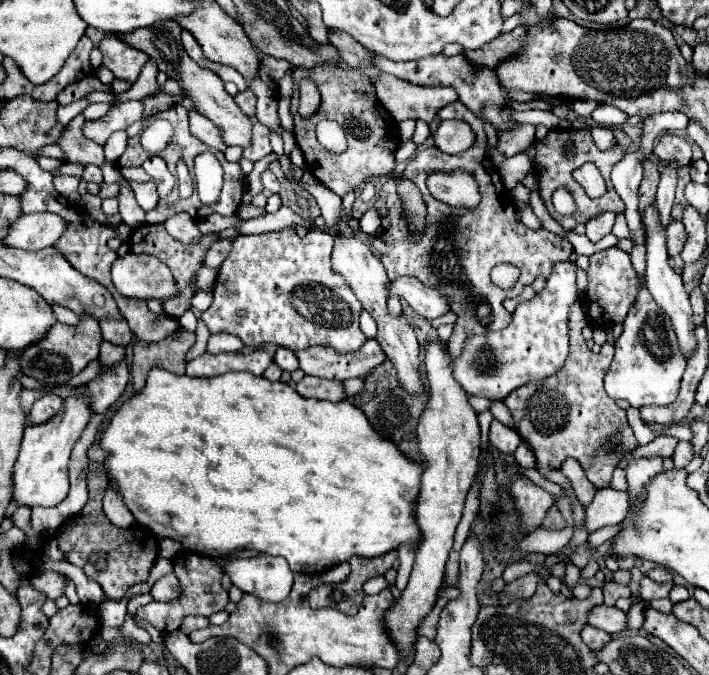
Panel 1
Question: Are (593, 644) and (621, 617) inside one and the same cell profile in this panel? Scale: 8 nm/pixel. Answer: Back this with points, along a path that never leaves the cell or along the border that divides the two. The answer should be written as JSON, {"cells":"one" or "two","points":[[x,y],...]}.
{"cells":"two","points":[[588,625],[593,626],[594,628],[599,628],[600,630],[603,630],[604,632],[607,632],[608,634],[612,635]]}

